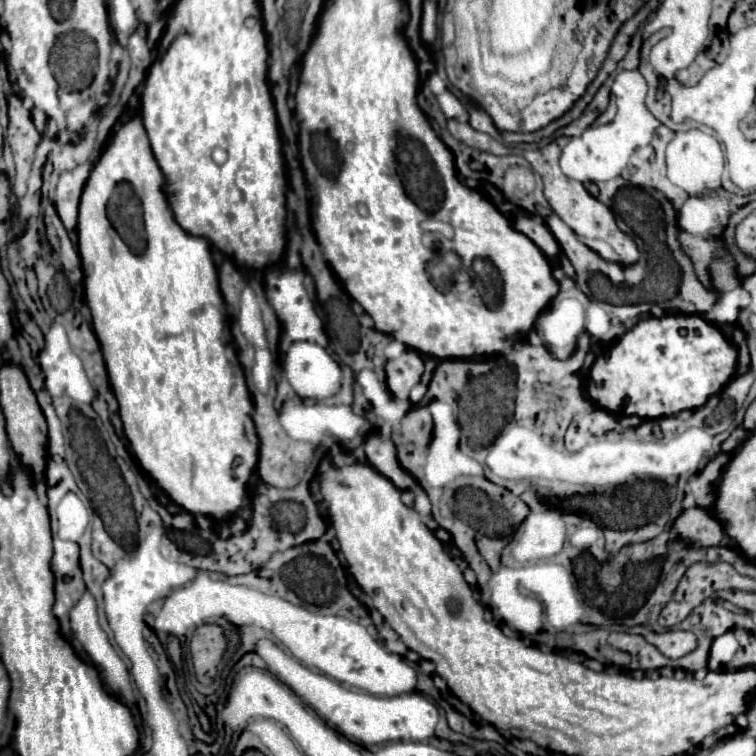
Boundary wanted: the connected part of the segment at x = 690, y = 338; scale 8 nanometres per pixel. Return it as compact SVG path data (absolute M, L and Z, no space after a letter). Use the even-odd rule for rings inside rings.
M666 314L662 318L646 318L636 328L630 328L592 364L588 394L616 416L674 416L682 410L704 406L712 394L730 382L736 366L738 350L716 324L700 316Z

